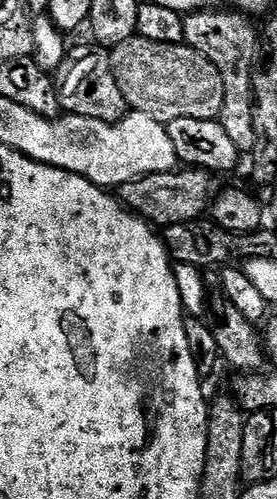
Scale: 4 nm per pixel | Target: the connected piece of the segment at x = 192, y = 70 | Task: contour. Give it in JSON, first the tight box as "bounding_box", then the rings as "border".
{"bounding_box":[111,35,223,124],"border":[[[135,35],[112,49],[111,63],[115,82],[123,90],[130,109],[169,124],[175,118],[216,120],[223,110],[223,74],[203,54],[186,43],[168,44]]]}

